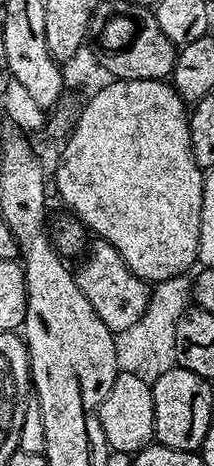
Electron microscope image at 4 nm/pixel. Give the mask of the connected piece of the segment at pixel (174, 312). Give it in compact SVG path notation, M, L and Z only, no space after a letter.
M189 274L177 275L151 288L148 308L144 316L126 331L114 336L118 370L132 374L148 384L153 384L161 374L177 366L176 363L176 322L182 312L191 304L191 281Z

